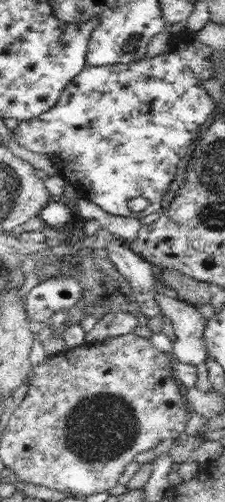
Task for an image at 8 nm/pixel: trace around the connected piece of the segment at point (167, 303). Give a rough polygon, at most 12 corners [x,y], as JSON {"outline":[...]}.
{"outline":[[168,297],[155,300],[173,322],[176,361],[196,366],[209,356],[208,320],[199,305]]}

